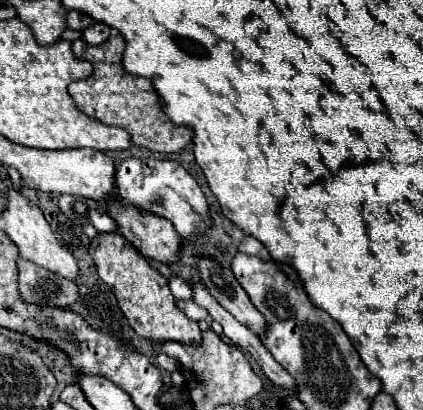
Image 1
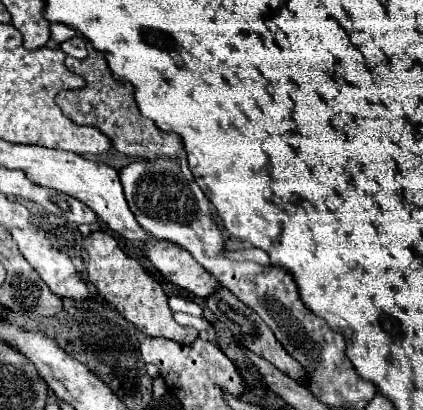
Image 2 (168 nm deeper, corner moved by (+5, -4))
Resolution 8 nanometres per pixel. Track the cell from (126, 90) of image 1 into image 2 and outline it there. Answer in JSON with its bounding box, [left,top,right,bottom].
[56,48,182,158]

